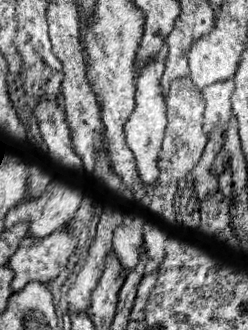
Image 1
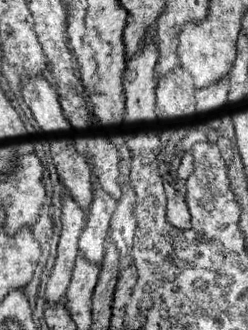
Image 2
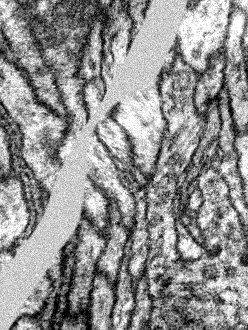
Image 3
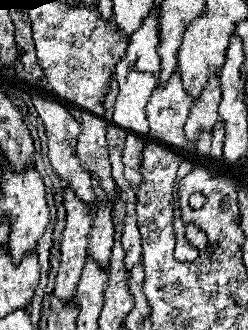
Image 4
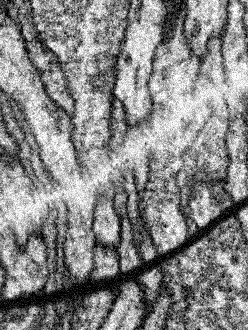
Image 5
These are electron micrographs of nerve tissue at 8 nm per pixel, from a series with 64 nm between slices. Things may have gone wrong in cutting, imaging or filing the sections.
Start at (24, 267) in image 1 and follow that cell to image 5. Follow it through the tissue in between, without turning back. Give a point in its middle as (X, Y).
(27, 273)

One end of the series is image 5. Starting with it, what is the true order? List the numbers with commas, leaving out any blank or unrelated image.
5, 4, 3, 2, 1

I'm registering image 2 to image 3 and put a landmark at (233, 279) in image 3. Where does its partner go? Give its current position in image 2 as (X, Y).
(217, 253)

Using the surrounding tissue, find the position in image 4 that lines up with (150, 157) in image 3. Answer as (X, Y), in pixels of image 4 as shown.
(140, 151)

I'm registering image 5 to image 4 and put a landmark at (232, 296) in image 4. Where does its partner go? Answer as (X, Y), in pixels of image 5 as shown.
(234, 260)

